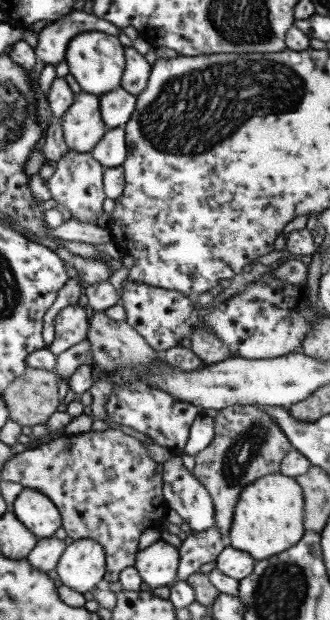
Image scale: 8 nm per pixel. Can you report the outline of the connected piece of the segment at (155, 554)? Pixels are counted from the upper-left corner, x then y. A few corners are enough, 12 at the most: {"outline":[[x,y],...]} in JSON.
{"outline":[[162,540],[135,566],[151,588],[179,581],[179,548]]}

